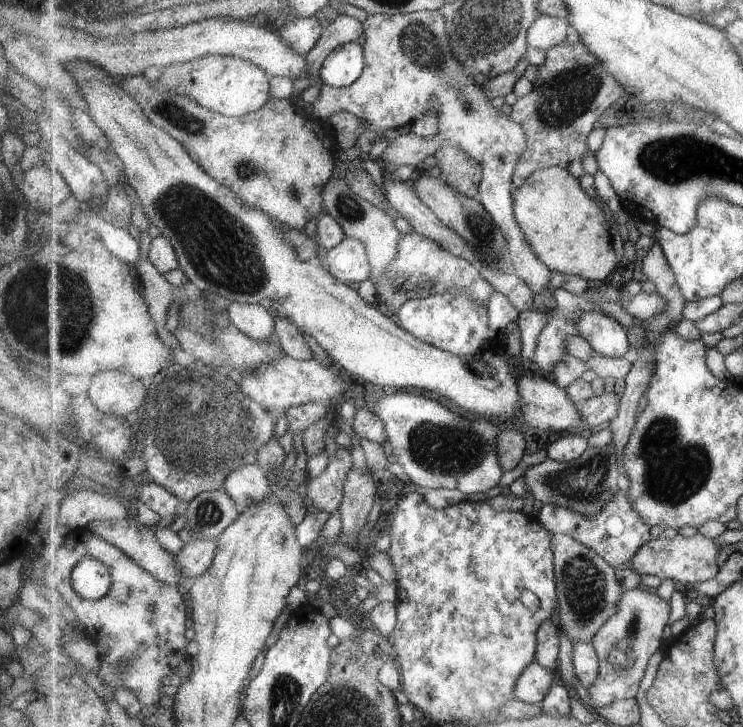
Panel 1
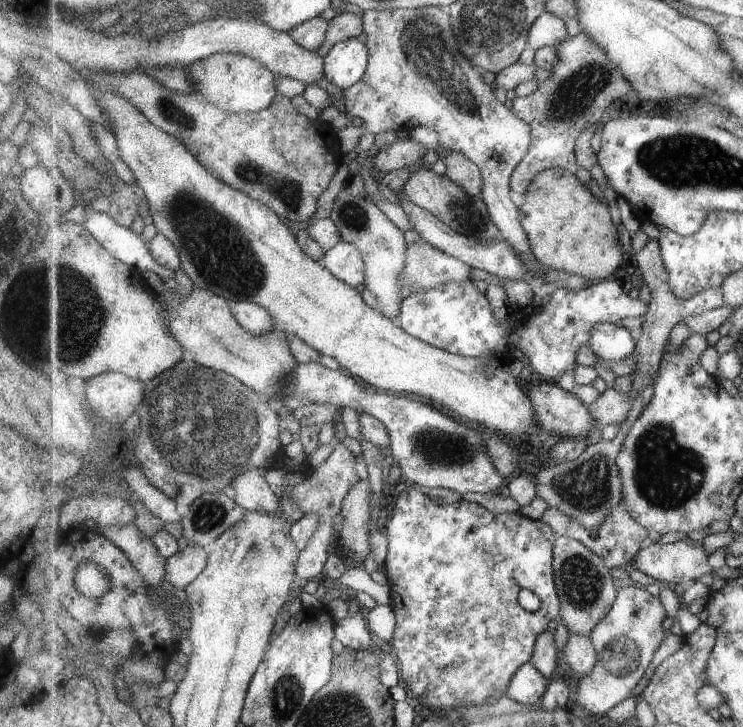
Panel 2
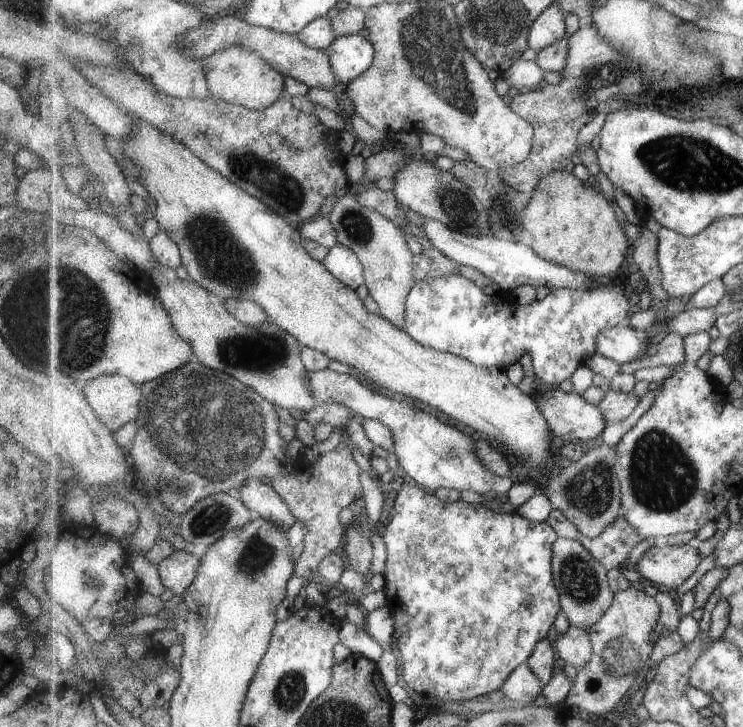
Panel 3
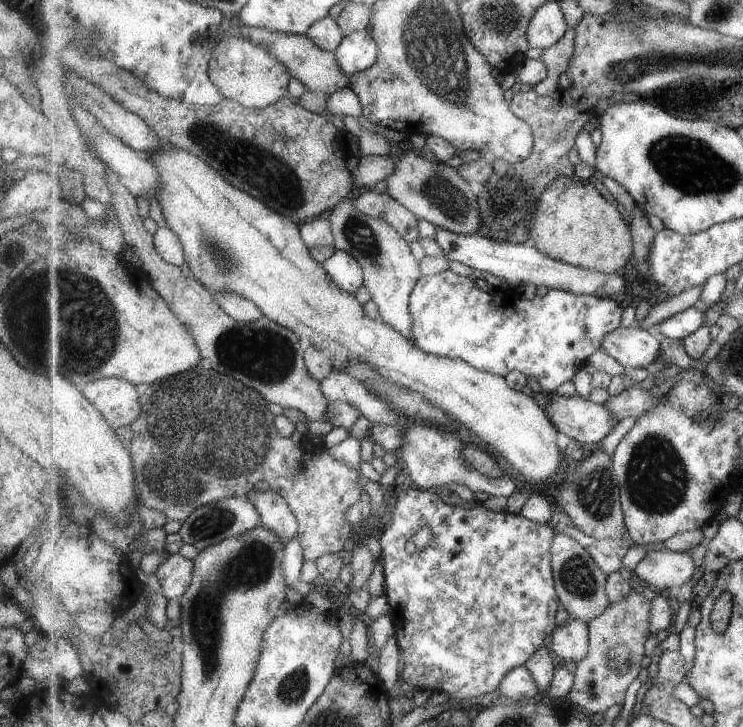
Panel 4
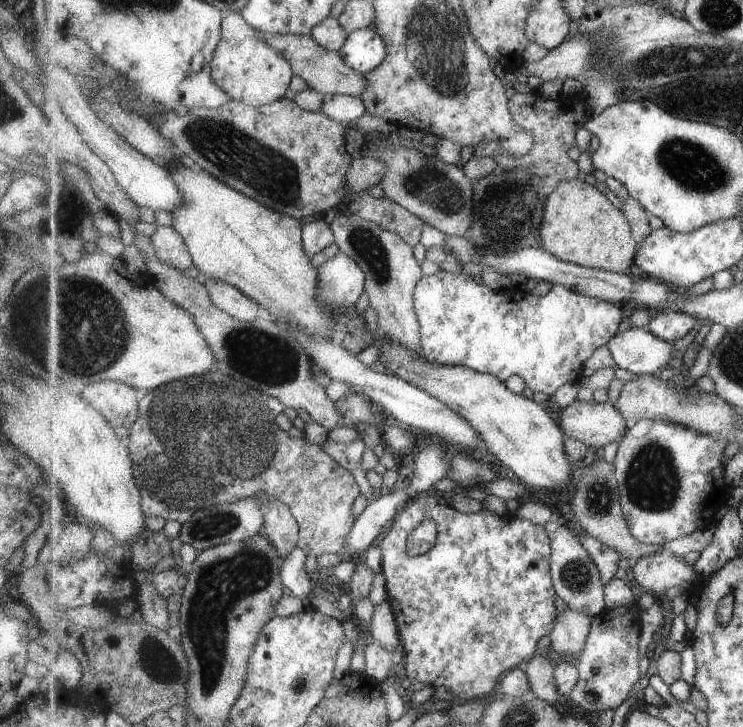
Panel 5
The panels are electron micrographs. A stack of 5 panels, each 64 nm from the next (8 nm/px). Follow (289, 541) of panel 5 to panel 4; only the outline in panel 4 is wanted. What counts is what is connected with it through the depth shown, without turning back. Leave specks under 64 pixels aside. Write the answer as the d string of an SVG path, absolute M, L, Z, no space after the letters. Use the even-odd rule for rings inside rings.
M262 487L251 490L245 496L258 508L257 512L261 515L263 525L277 532L281 540L285 540L285 544L299 534L298 518L278 492Z

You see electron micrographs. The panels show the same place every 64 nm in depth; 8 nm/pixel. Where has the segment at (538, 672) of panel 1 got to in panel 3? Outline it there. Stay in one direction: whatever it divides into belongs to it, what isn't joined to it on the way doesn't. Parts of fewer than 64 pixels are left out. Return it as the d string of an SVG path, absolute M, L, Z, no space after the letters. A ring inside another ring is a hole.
M523 663L512 672L501 691L506 698L525 705L530 704L539 694L543 695L544 688L545 684L541 682L535 670L529 664Z

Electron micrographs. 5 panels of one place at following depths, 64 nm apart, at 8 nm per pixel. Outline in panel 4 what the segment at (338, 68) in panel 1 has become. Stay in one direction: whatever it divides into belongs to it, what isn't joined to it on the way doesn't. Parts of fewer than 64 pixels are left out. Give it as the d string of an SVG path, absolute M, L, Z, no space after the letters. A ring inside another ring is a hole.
M354 32L344 37L334 53L341 70L349 76L360 75L380 59L380 44L373 40L371 33Z

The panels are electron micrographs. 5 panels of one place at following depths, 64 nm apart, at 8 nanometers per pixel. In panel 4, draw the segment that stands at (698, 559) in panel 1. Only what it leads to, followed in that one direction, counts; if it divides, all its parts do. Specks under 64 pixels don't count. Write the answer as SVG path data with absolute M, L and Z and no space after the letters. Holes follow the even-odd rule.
M666 548L647 552L633 570L636 584L638 586L647 586L657 593L661 592L661 590L669 590L673 586L679 587L687 584L689 580L693 580L695 572L697 572L696 562L688 553L671 551Z

